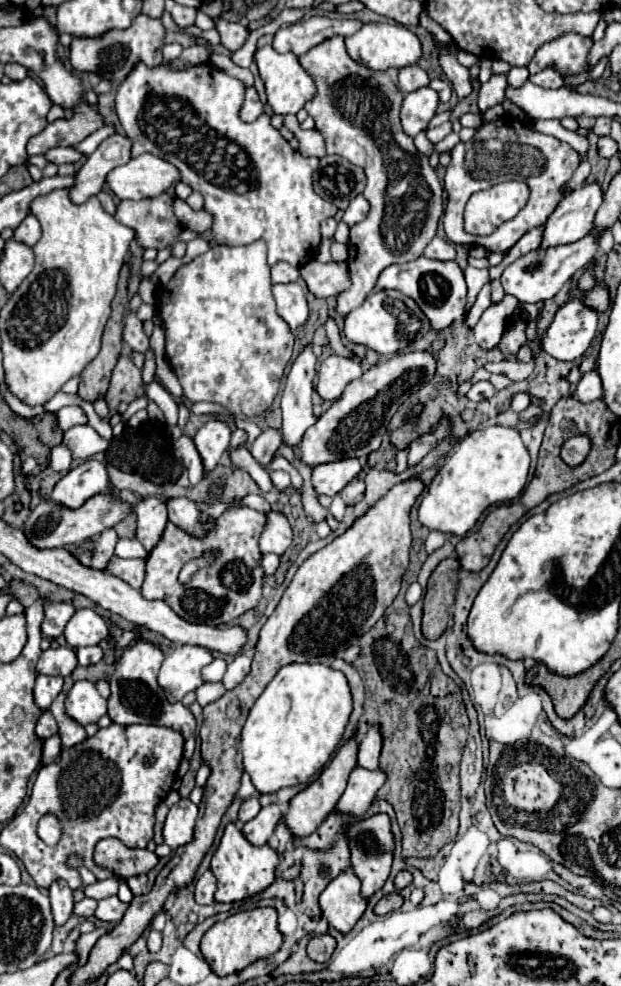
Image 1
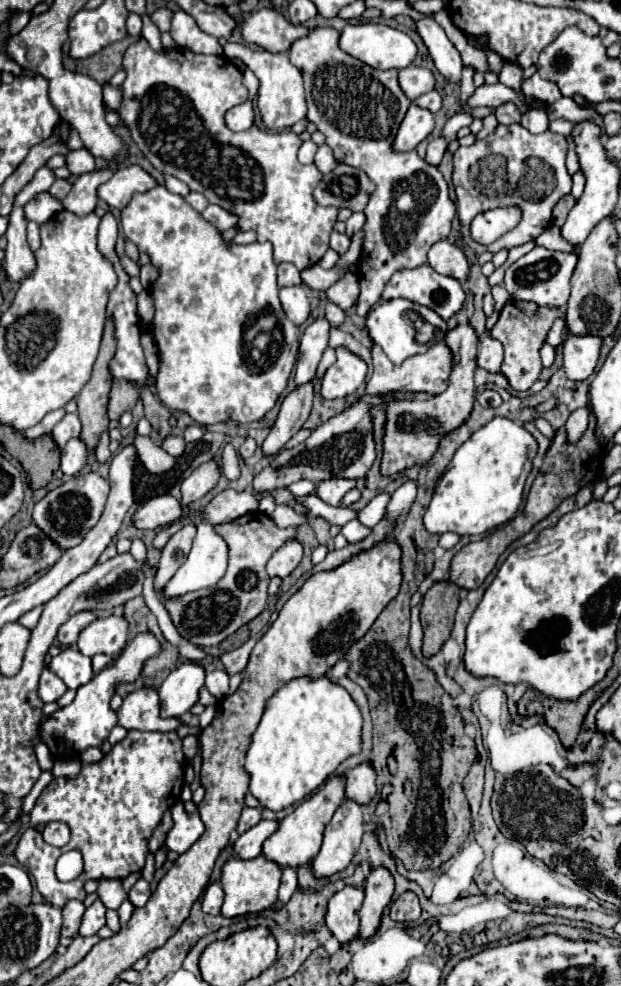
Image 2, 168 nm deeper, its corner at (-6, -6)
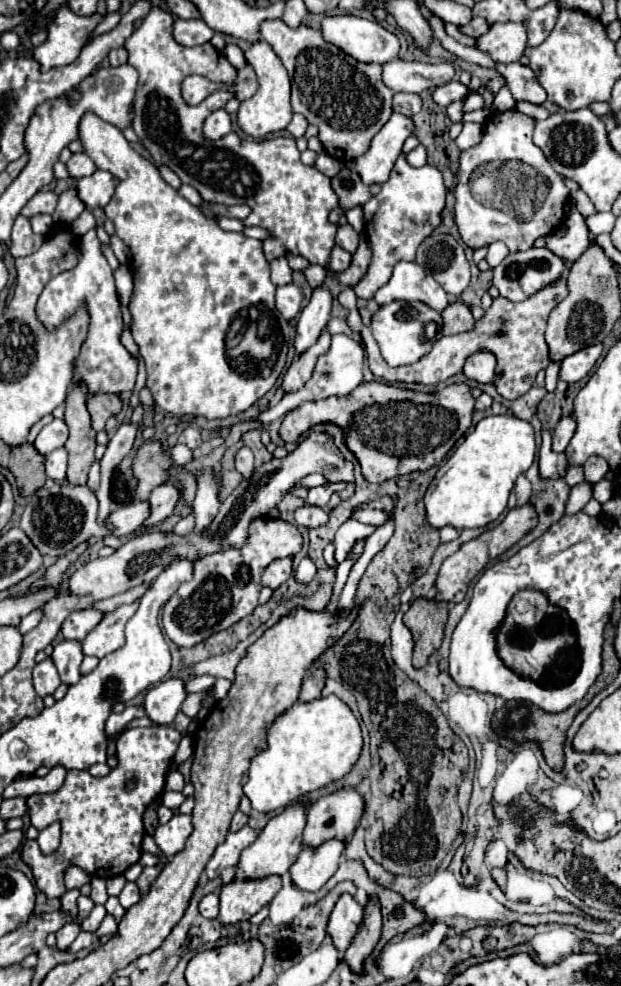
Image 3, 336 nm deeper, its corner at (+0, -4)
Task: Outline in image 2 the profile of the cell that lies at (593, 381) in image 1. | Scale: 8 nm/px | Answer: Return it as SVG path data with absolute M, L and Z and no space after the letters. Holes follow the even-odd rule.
M586 407L576 409L576 411L568 417L568 421L566 421L566 425L564 425L568 443L576 443L576 441L584 435L584 431L588 429L588 417L590 417L590 411L588 411Z

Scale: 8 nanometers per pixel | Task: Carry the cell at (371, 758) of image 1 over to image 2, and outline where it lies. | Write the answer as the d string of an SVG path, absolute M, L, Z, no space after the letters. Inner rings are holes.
M358 765L346 773L344 797L358 805L368 805L376 795L376 771L372 765Z

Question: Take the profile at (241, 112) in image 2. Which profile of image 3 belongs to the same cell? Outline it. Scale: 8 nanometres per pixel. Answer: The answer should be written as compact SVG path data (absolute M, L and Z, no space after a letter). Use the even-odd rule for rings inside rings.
M226 109L214 111L214 113L206 119L206 123L204 123L204 135L206 135L208 139L212 139L212 141L228 135L230 131L232 131L232 119L230 119L230 115L226 113Z

